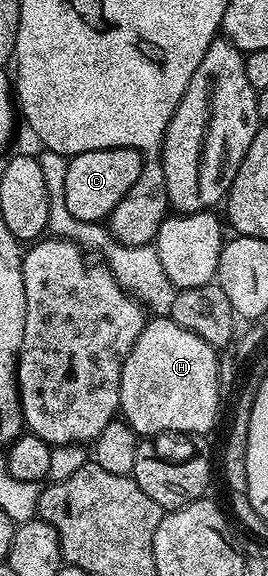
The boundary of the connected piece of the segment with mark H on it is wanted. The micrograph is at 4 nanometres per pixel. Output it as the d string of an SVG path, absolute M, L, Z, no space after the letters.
M156 315L145 324L142 335L138 335L138 339L134 343L134 347L130 351L130 355L124 364L122 371L122 387L120 388L120 413L123 420L138 435L171 435L173 433L198 433L201 435L211 434L211 429L216 425L216 412L220 409L222 396L219 393L217 350L210 343L206 343L206 339L202 339L198 335L194 335L194 331L186 331L178 323L174 323L171 316Z

